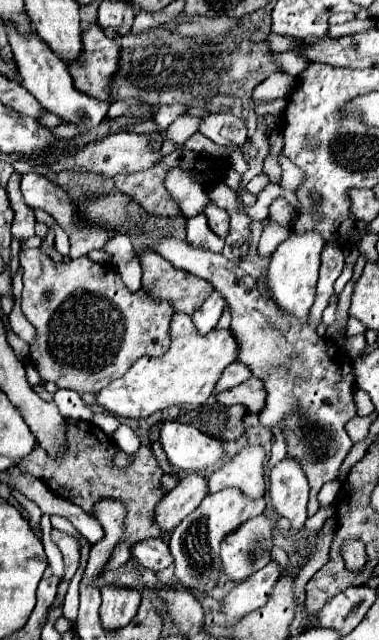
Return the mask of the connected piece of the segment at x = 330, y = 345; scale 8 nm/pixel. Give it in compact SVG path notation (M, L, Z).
M174 237L158 239L156 251L176 269L208 279L226 299L226 309L230 309L232 315L230 331L240 343L236 361L244 363L254 377L262 379L268 391L268 401L260 413L260 423L268 429L278 427L286 439L286 457L296 459L304 467L304 475L310 485L308 517L312 517L318 511L316 495L322 485L328 481L342 483L342 463L354 445L344 429L344 425L356 417L356 379L352 375L352 359L332 340L319 337L314 331L322 311L328 307L330 295L334 293L332 285L344 267L342 251L338 247L326 247L322 251L316 301L310 309L308 323L296 323L294 319L280 315L274 303L260 295L256 281L224 255L202 251Z

